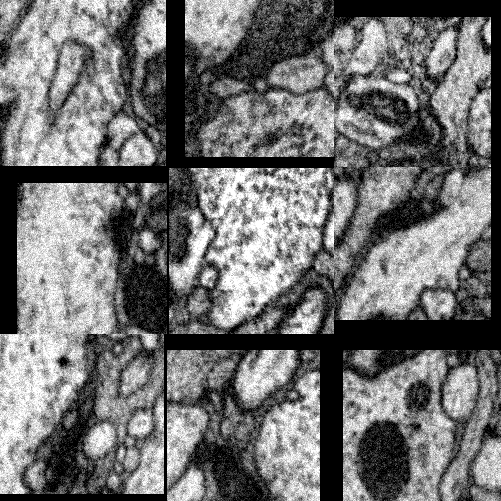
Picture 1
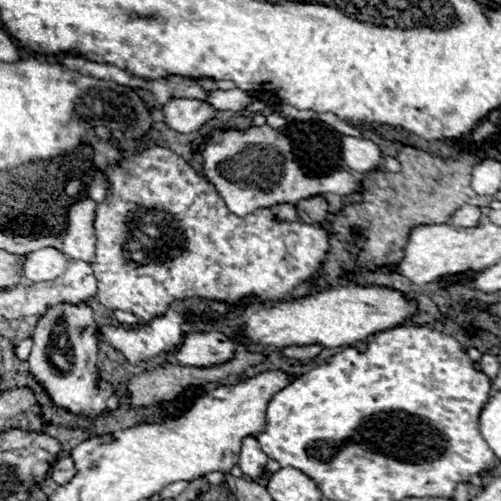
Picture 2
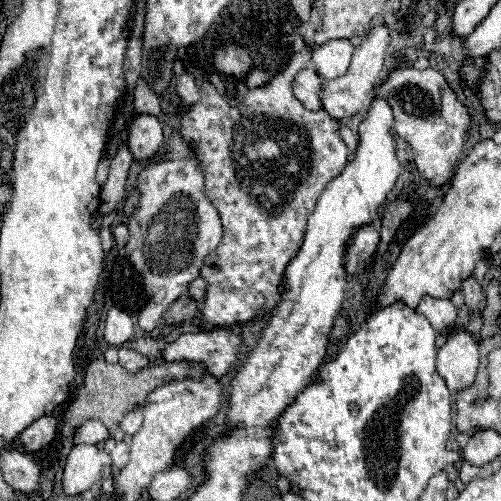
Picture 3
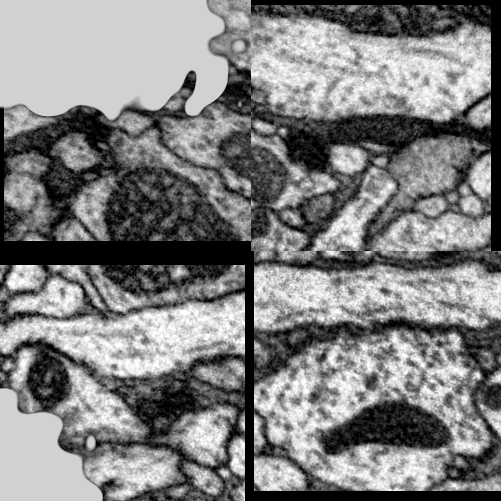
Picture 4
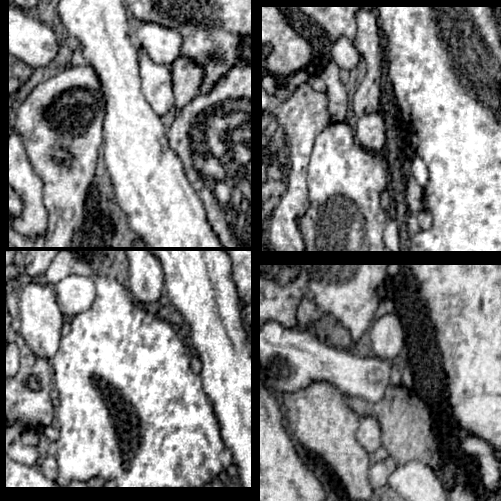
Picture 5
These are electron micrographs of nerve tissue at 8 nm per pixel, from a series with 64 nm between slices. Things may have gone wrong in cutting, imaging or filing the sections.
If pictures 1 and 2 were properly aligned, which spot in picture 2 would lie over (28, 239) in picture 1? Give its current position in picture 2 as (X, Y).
(305, 19)

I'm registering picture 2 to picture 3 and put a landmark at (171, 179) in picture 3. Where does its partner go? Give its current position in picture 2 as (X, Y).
(208, 149)

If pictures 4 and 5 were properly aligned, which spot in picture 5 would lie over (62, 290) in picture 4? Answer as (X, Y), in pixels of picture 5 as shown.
(166, 84)

